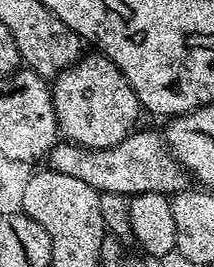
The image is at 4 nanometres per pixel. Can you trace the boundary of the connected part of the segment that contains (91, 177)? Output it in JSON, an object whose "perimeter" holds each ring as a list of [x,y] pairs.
{"perimeter":[[[139,128],[130,136],[123,139],[119,145],[104,147],[103,149],[85,149],[83,145],[75,145],[73,141],[59,140],[58,144],[48,154],[49,168],[60,171],[60,175],[72,175],[72,179],[84,179],[88,187],[102,192],[118,192],[129,198],[135,193],[164,193],[173,195],[183,192],[187,188],[188,174],[182,164],[170,153],[165,136],[161,132],[153,133],[150,129]]]}

